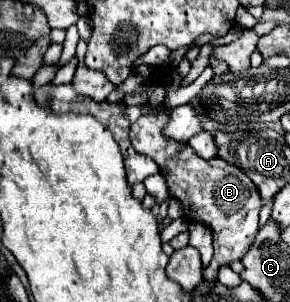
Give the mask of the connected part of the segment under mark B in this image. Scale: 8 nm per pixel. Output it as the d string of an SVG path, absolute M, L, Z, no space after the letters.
M166 113L142 115L130 125L130 141L138 153L158 163L160 173L168 183L170 197L178 199L182 205L182 219L188 223L204 223L212 231L214 257L204 269L204 281L214 283L220 267L226 267L232 261L242 261L244 251L252 247L252 239L256 239L258 231L258 213L264 203L256 191L256 185L238 167L218 157L210 161L200 159L188 143L164 137L162 131L166 129L168 121L170 117Z

